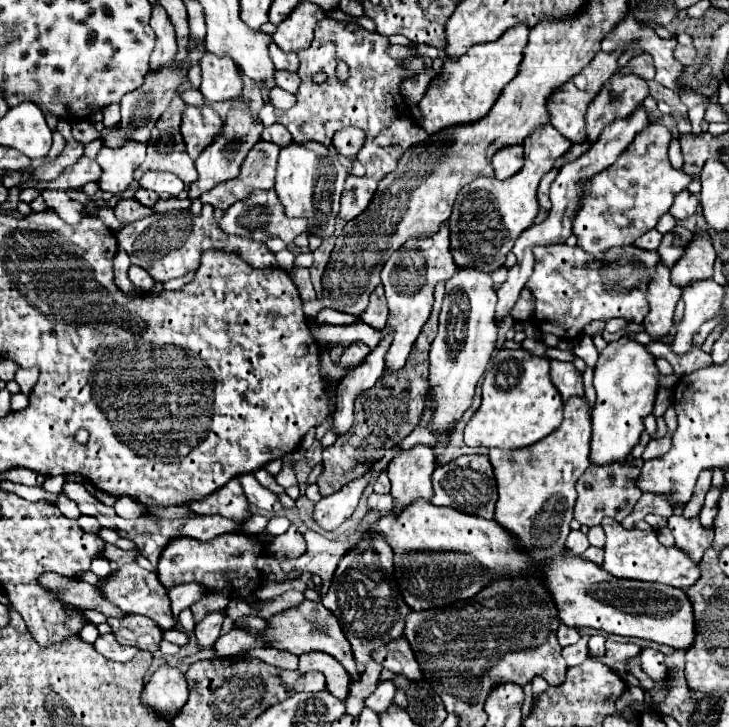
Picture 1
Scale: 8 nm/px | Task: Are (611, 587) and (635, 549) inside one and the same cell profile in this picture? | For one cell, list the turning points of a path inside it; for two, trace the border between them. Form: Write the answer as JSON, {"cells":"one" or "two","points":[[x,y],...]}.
{"cells":"two","points":[[601,565],[606,573],[610,573],[611,576],[617,577],[619,580],[652,582],[687,590]]}

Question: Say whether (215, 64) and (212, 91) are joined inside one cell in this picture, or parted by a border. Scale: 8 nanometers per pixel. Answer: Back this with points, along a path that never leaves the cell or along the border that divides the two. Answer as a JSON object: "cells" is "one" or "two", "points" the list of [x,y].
{"cells":"one","points":[[218,80]]}

